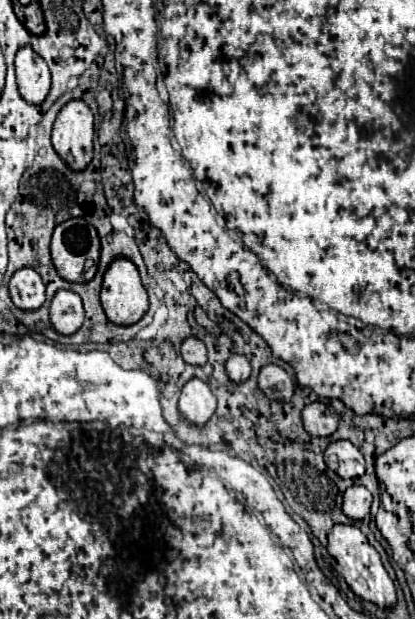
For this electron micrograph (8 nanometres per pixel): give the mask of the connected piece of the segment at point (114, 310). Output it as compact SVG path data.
M119 257L109 263L101 285L101 305L117 325L137 323L147 313L147 291L133 261Z

